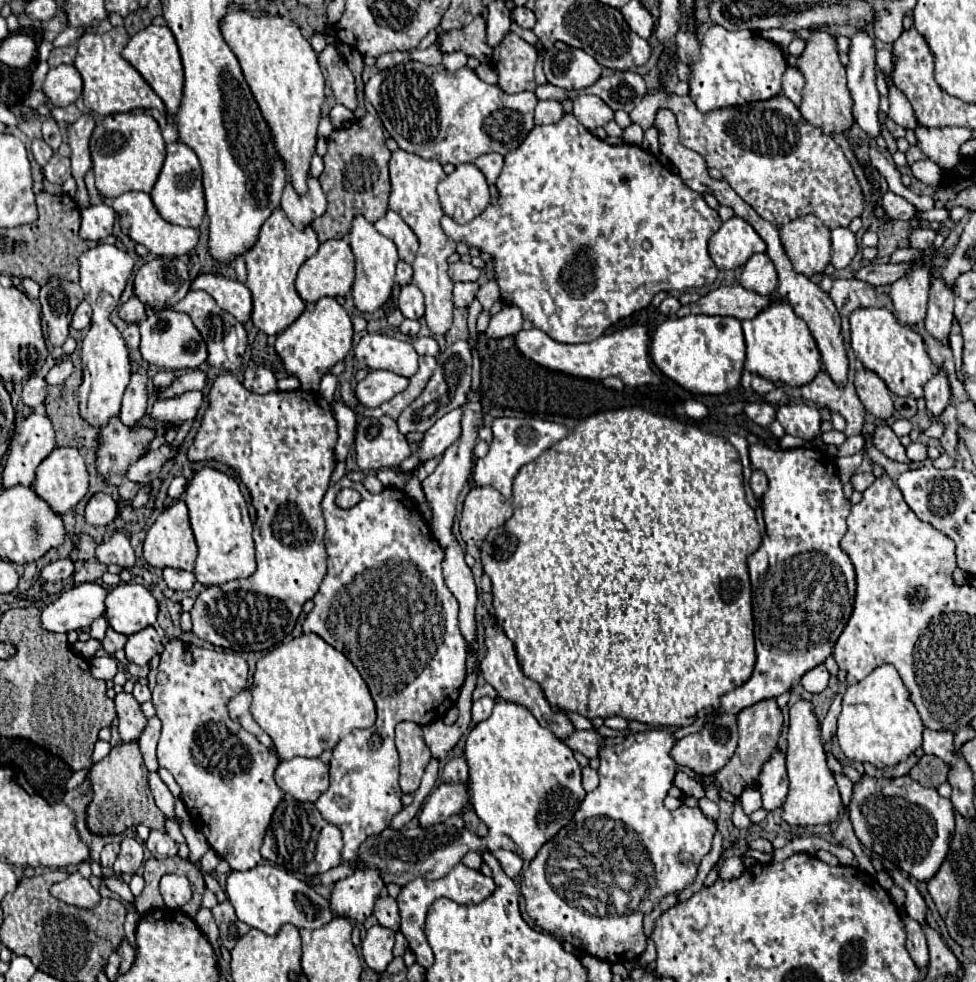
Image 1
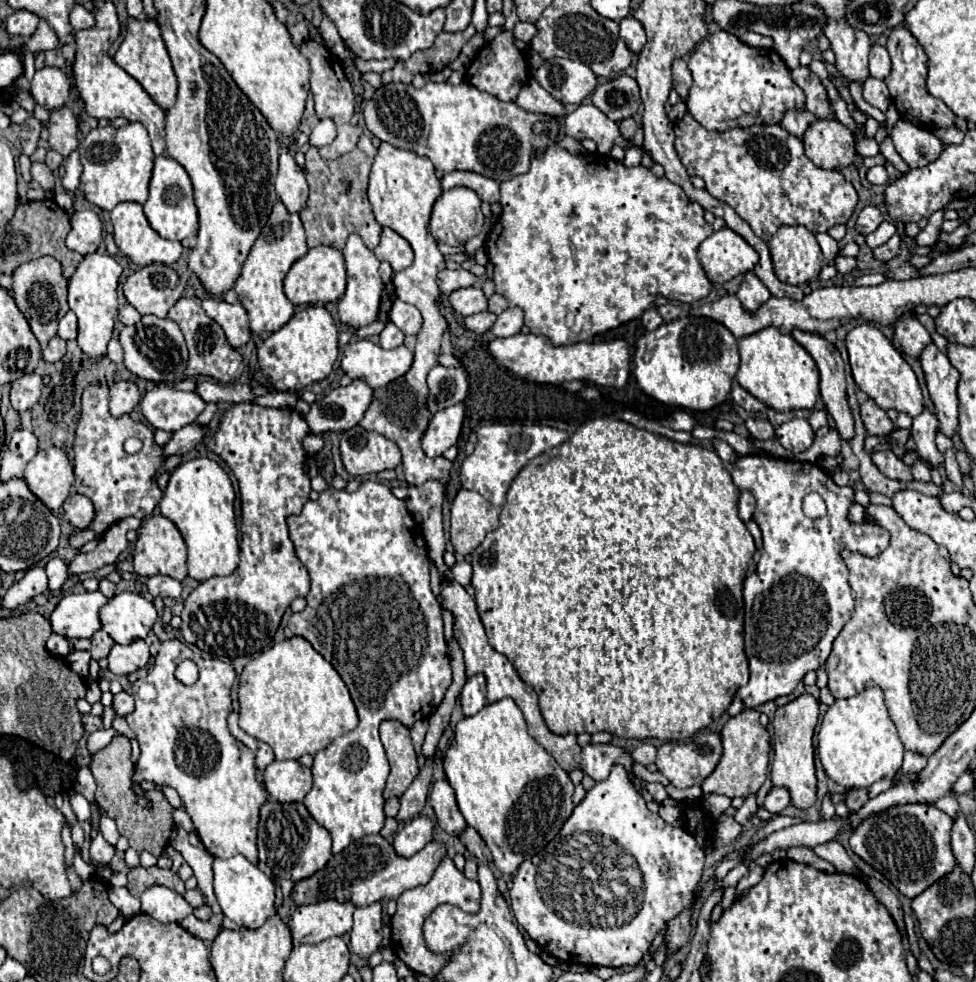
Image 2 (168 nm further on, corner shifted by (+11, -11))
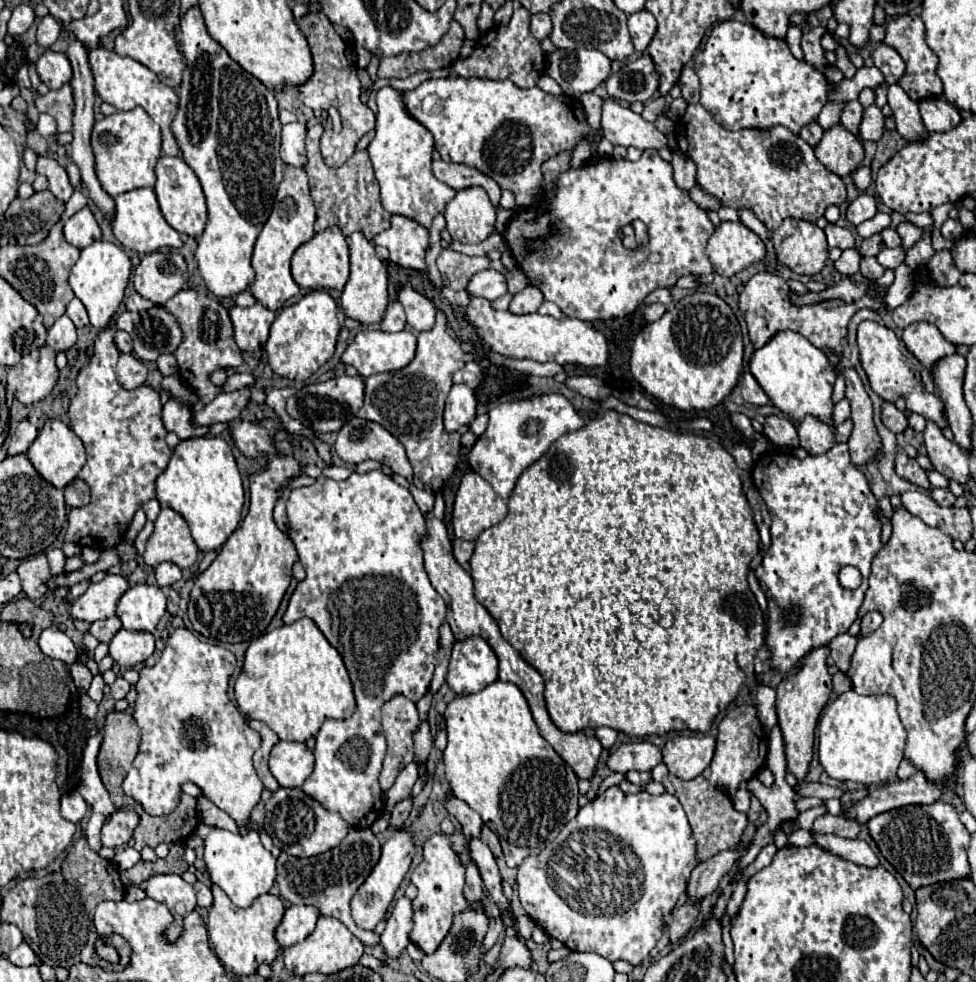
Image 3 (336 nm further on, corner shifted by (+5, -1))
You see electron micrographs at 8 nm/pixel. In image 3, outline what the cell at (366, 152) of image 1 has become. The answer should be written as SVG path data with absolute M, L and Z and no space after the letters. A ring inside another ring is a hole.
M316 123L308 129L308 135L306 135L306 157L308 157L306 173L310 179L310 193L312 193L312 199L316 205L314 231L320 233L326 227L332 227L336 221L336 225L342 229L345 237L354 231L362 231L366 235L366 239L372 241L378 233L382 233L384 229L390 227L390 213L384 211L384 207L380 205L380 193L378 193L378 183L374 179L370 155L366 149L356 151L348 159L346 165L342 165L338 169L330 169L320 155L322 131L324 131L324 127L320 123ZM338 209L340 209L340 213L338 213ZM334 211L336 211L336 219L334 219Z

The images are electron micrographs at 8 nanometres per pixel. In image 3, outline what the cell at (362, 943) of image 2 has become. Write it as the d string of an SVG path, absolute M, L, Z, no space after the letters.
M398 829L382 845L382 857L380 857L378 865L374 867L374 873L370 873L370 877L364 881L364 885L358 889L358 893L354 895L354 901L352 901L352 919L356 921L358 927L374 929L386 917L388 907L394 899L394 893L400 887L400 883L404 881L404 875L408 873L414 855L416 855L414 835L412 835L412 831L406 831L406 829Z

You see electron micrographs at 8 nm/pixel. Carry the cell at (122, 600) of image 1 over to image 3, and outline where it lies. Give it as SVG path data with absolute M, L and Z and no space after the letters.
M132 585L120 599L116 615L126 631L154 631L166 613L166 597L160 587Z

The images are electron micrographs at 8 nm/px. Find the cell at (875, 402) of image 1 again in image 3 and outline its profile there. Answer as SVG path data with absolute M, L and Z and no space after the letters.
M884 401L882 405L882 423L892 431L892 433L902 433L906 427L908 427L908 421L906 421L906 415L902 411L898 411L894 407L894 403L890 401Z

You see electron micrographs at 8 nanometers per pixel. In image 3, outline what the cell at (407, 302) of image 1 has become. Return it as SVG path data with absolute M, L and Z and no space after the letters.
M404 287L398 293L398 301L402 303L402 307L404 307L406 315L408 315L408 325L414 331L420 333L420 331L426 331L426 329L434 327L436 307L434 307L434 303L428 297L420 295L412 287Z

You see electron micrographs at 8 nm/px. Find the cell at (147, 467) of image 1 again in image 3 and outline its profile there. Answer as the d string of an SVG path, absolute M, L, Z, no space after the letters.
M240 389L232 393L218 393L214 401L210 401L208 405L192 413L192 425L210 427L214 423L228 423L240 415L248 399L250 399L248 389Z

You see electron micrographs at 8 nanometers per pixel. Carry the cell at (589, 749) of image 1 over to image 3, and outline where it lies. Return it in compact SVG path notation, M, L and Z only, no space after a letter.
M644 739L620 745L606 759L606 767L610 771L620 771L620 773L652 771L658 763L662 763L662 749Z

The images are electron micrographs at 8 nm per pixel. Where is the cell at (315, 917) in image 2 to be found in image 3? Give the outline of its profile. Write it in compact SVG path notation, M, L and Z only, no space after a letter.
M314 905L288 907L282 923L276 929L276 937L278 937L280 947L286 949L298 941L304 941L316 929L318 917L320 917L320 911Z

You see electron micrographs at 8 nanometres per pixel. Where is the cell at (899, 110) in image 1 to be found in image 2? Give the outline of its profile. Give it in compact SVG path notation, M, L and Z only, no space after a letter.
M868 77L866 81L864 81L864 99L870 103L870 105L874 105L874 107L878 107L882 113L886 113L886 109L888 109L888 105L890 105L890 93L888 93L888 87L886 87L886 83L884 81L880 81L880 79L874 79L874 77Z

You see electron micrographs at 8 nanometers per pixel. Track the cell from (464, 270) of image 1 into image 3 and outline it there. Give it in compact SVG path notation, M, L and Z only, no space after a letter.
M442 249L436 263L442 273L444 285L448 285L454 291L462 291L462 289L466 289L466 285L474 273L488 269L490 259L488 257L468 257L468 255L456 253L452 249Z

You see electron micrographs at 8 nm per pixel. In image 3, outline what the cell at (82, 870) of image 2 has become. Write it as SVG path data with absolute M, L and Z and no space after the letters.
M72 791L68 795L62 797L62 817L66 819L72 819L74 823L80 823L84 817L86 817L86 801L82 799L82 795L78 791Z

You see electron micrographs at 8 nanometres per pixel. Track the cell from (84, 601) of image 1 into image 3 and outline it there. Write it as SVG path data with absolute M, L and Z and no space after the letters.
M106 575L100 583L90 583L86 593L70 605L70 617L88 623L112 617L116 613L118 597L128 587L128 581L120 575Z

